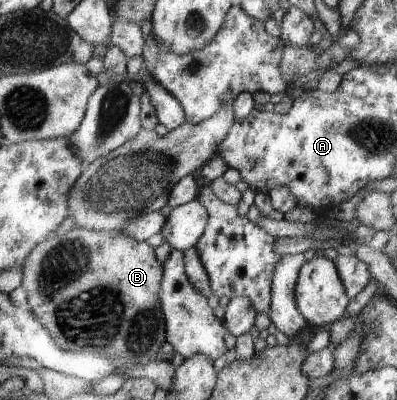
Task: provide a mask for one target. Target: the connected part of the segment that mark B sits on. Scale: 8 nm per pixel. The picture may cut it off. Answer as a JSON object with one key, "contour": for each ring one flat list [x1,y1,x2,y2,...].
{"contour":[[73,227,73,229,65,235,52,235,50,238,44,240,40,245,37,245,24,266,23,285,27,289,29,308,37,315,37,319,49,329,49,333,55,337,57,345,65,351,73,352,90,352,96,351,110,354,114,357,121,357,125,361,131,361,131,363,141,363,141,365,147,365,149,361,153,359,162,358,161,345,166,342,166,319,161,305,160,292,161,281,164,277,164,264,157,261,157,255,155,255,155,249,149,245,149,243,137,241,133,237,129,237,127,233,123,231,110,231,110,230,91,230,81,227]]}

